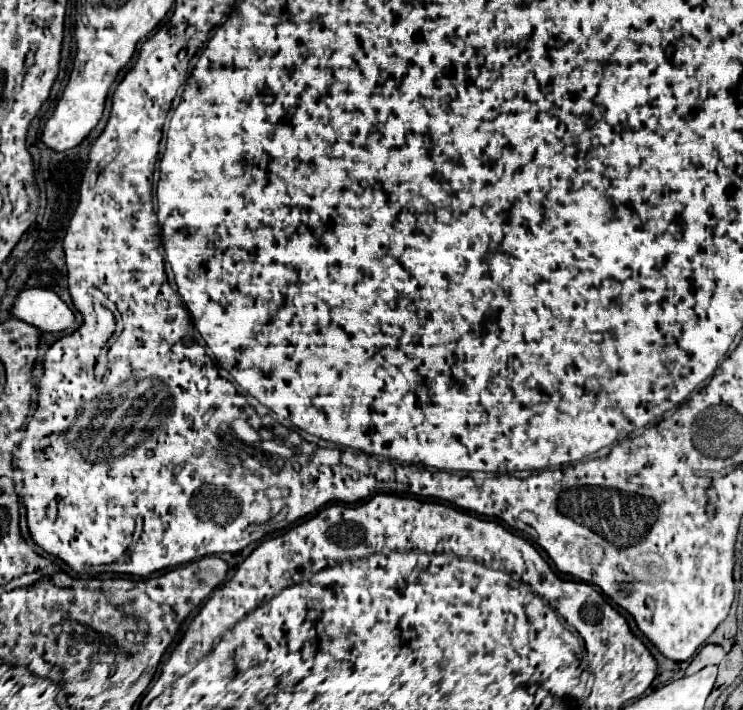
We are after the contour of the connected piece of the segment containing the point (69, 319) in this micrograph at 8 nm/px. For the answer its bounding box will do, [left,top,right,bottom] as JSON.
[13,288,75,332]

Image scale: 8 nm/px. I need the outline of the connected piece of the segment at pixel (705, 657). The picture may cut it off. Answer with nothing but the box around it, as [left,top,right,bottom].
[685,644,725,674]

